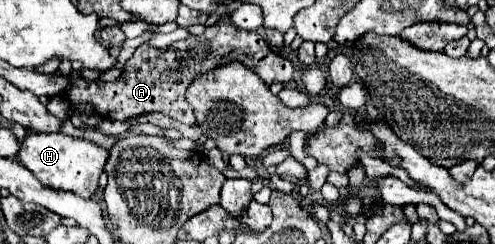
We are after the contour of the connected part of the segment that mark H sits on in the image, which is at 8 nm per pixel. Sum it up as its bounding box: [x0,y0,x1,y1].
[18,129,108,199]

